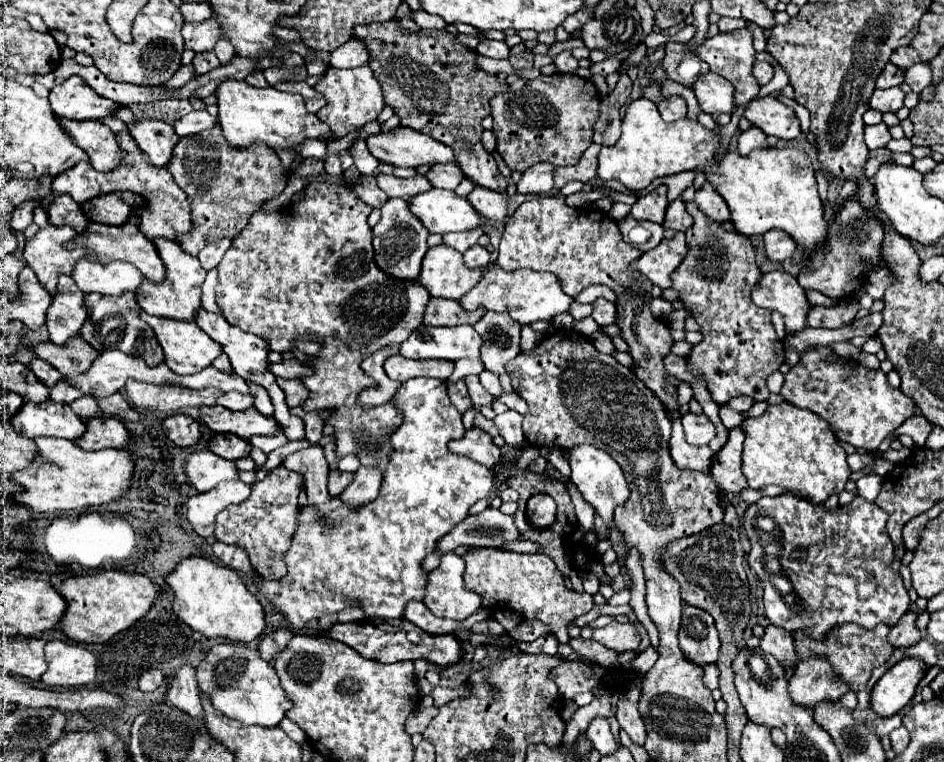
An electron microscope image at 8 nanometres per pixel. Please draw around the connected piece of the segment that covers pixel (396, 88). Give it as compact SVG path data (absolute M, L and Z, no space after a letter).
M397 21L369 23L363 27L355 27L353 35L365 39L369 55L371 55L371 59L369 59L371 69L383 87L385 103L395 109L395 113L401 119L401 125L417 129L419 133L425 133L425 135L433 137L435 141L445 143L447 147L451 147L455 151L455 157L459 159L461 169L467 177L471 177L481 187L507 195L507 179L499 173L493 155L487 153L481 143L481 133L483 133L481 121L491 113L489 101L491 101L491 97L495 97L497 91L505 93L507 85L501 85L495 75L489 75L477 67L475 51L457 43L453 33L425 31L425 29L421 29L419 33L409 33Z

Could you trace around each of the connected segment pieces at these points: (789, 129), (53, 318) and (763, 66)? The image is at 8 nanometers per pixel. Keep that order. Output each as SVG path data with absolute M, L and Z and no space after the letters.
M775 97L753 99L745 109L745 117L765 135L773 135L783 141L795 141L803 133L793 109L785 107Z
M61 275L57 283L57 295L47 309L45 323L49 329L49 339L57 345L67 343L67 339L79 335L85 321L85 293L75 287L75 281L69 275Z
M757 61L757 63L753 65L753 77L755 77L761 85L765 85L765 83L769 83L771 77L773 77L773 67L771 67L767 61Z

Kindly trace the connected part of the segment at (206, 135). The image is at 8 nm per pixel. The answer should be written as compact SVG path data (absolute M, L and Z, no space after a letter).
M219 125L211 131L181 137L173 151L169 171L191 201L193 229L191 233L179 237L179 245L191 255L197 255L215 239L233 239L247 225L249 217L259 211L263 201L285 189L289 177L281 167L277 153L265 143L253 143L247 149L233 149L223 139Z

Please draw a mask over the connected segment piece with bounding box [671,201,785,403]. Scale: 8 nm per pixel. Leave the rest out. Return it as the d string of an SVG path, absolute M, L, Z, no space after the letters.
M693 201L687 203L687 211L693 217L693 225L687 229L689 251L679 271L671 275L671 287L679 293L683 307L701 325L699 333L703 341L693 345L687 357L689 371L703 377L715 403L727 403L739 395L747 395L753 401L767 401L769 389L765 379L781 367L785 347L771 323L771 311L759 309L751 301L751 289L763 277L755 263L753 245L749 237L735 231L731 221L715 223L707 219Z

